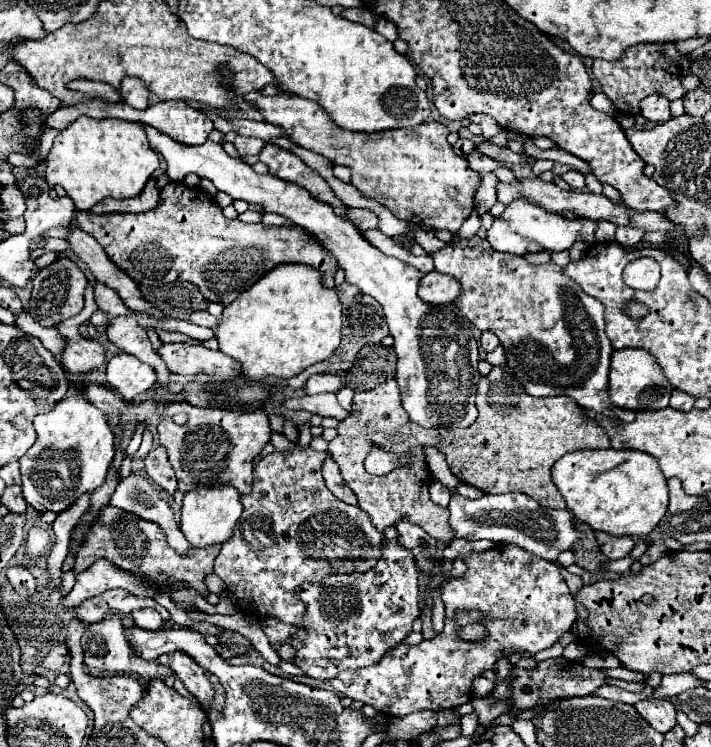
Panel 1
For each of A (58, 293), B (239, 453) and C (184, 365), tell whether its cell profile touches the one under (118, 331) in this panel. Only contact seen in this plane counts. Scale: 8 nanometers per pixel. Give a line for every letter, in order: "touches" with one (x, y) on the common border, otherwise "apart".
A: apart
B: apart
C: touches (164, 362)

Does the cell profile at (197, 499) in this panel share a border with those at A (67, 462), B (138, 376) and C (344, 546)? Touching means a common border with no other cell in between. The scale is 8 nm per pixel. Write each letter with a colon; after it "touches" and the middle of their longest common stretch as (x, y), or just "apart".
A: apart
B: apart
C: touches (236, 521)

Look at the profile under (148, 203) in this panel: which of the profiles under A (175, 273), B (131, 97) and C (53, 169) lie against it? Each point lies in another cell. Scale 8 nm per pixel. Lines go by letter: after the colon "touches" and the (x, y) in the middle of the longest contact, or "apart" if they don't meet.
A: touches (129, 212)
B: apart
C: touches (122, 198)

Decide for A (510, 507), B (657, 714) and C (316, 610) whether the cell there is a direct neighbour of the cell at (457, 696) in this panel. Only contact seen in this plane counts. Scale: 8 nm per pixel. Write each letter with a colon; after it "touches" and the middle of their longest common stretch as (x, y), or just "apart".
A: touches (528, 551)
B: apart
C: touches (365, 665)

